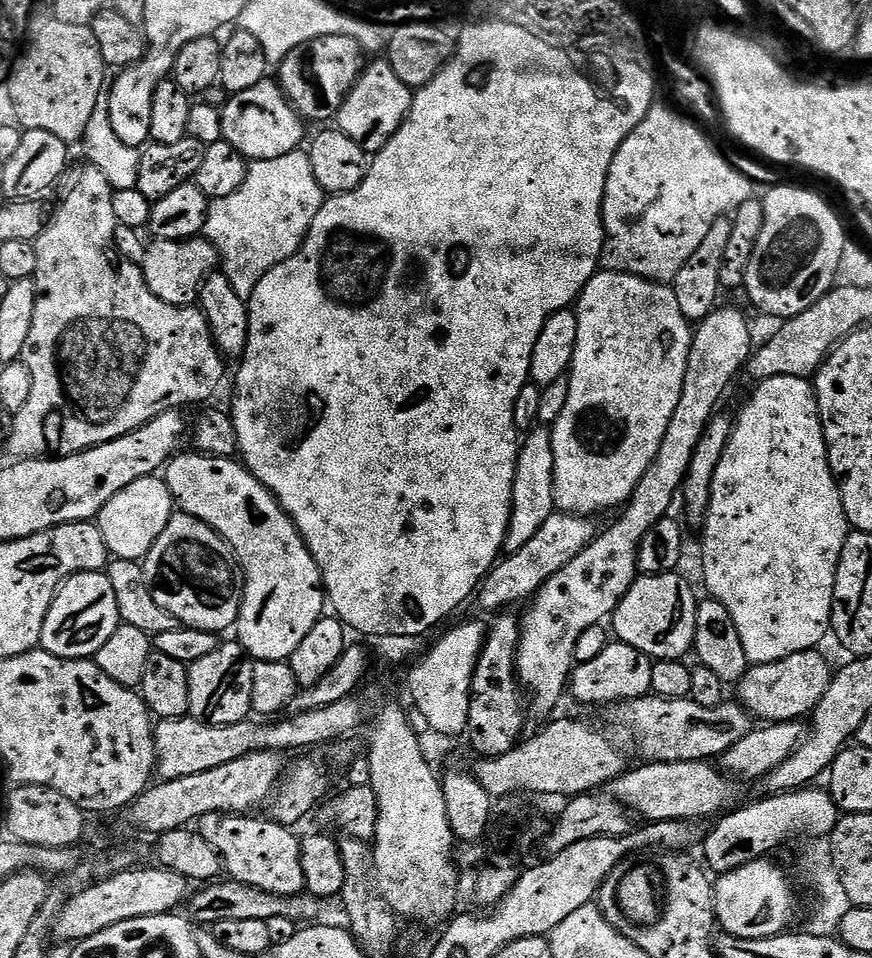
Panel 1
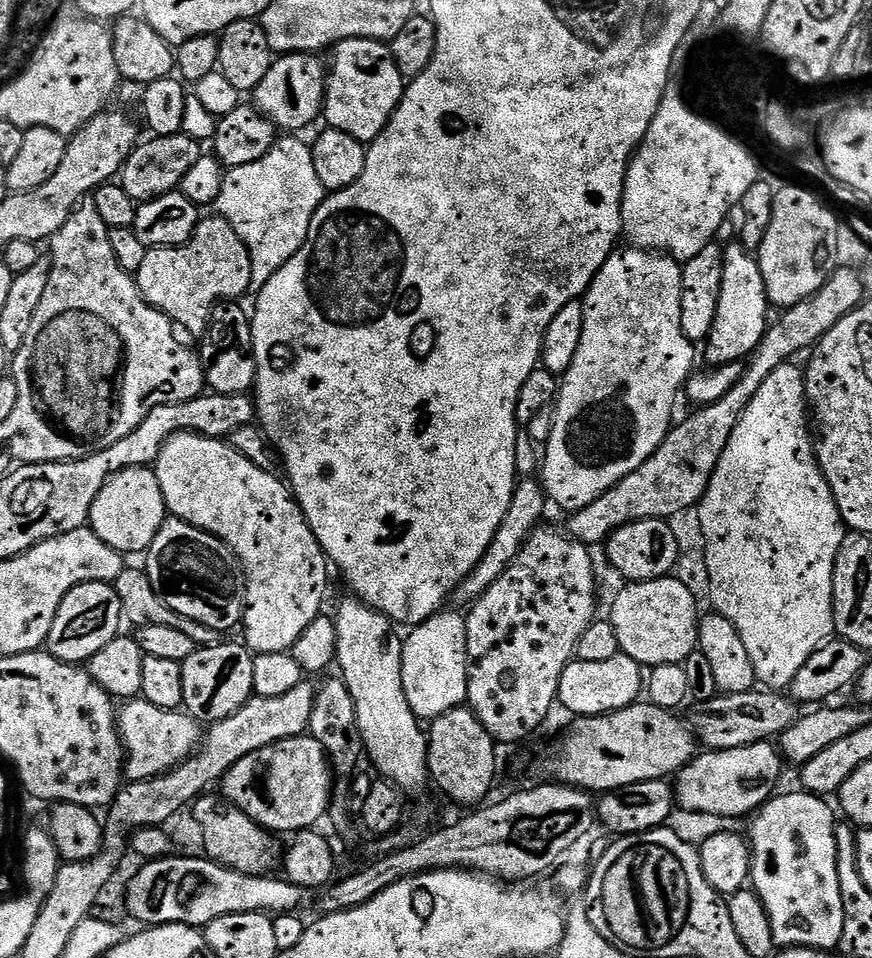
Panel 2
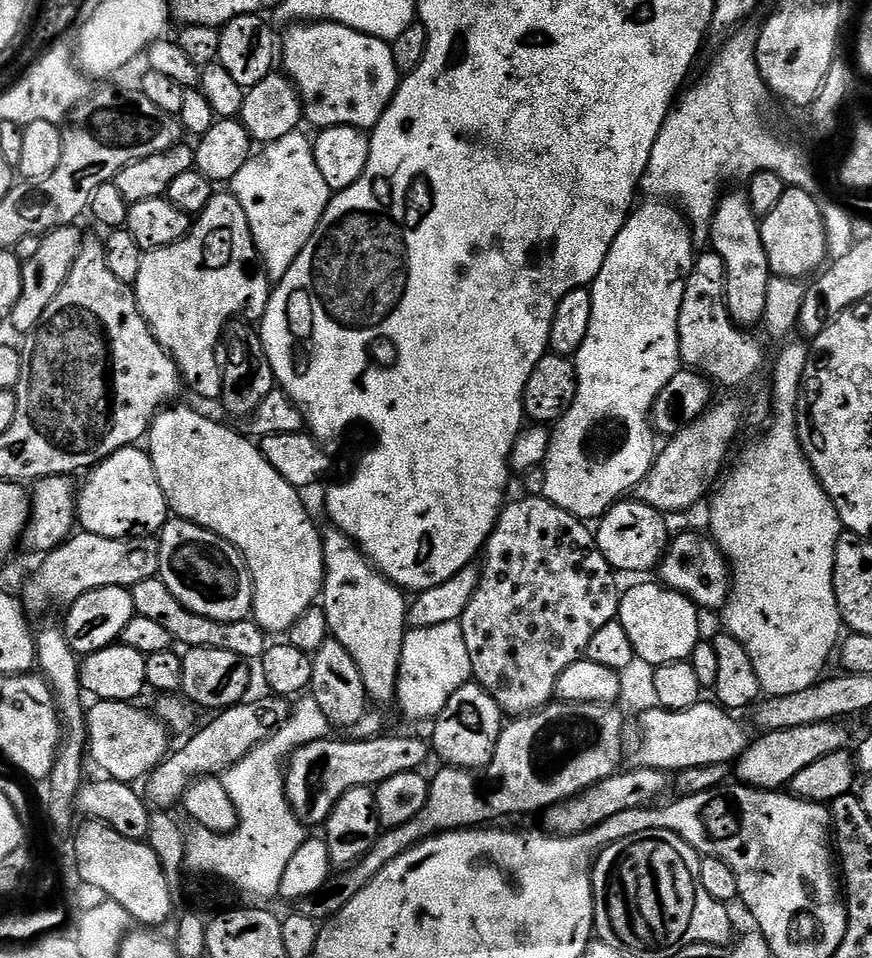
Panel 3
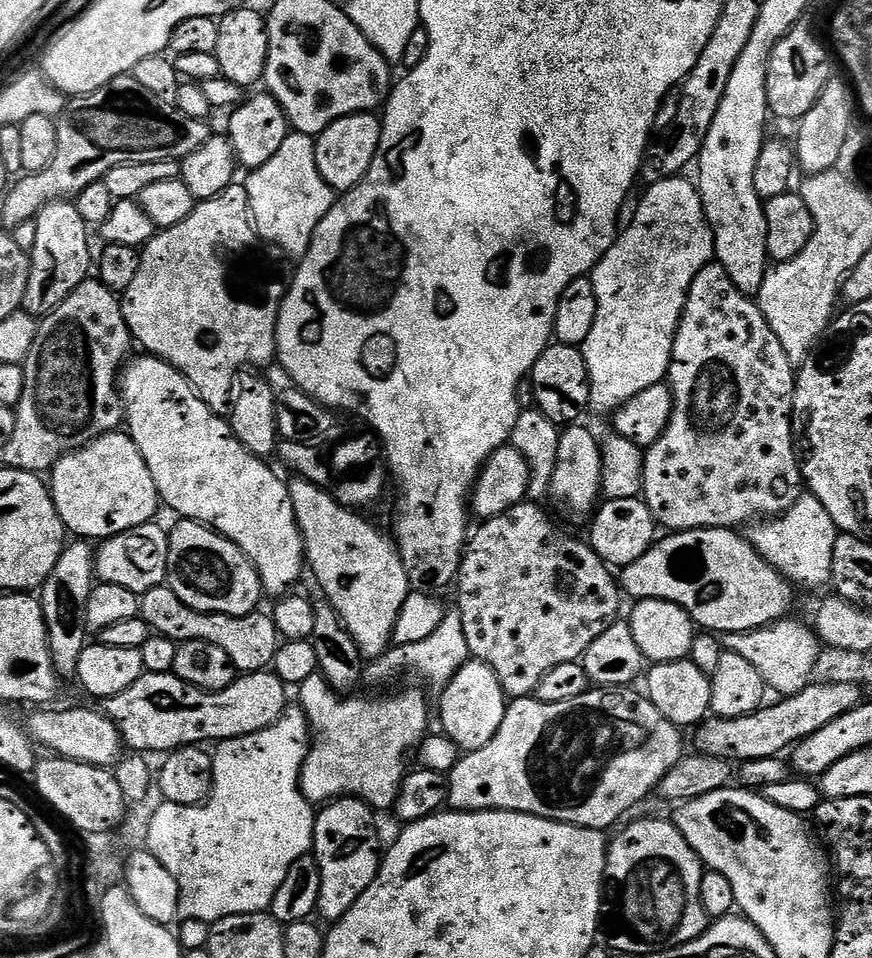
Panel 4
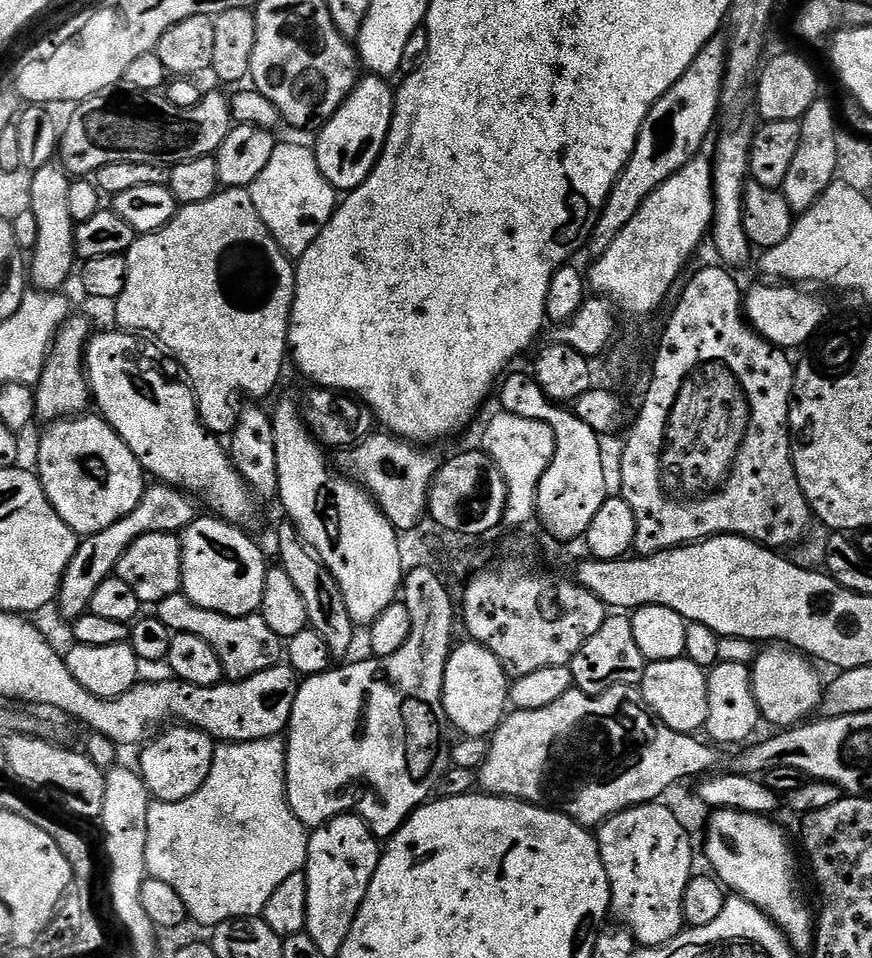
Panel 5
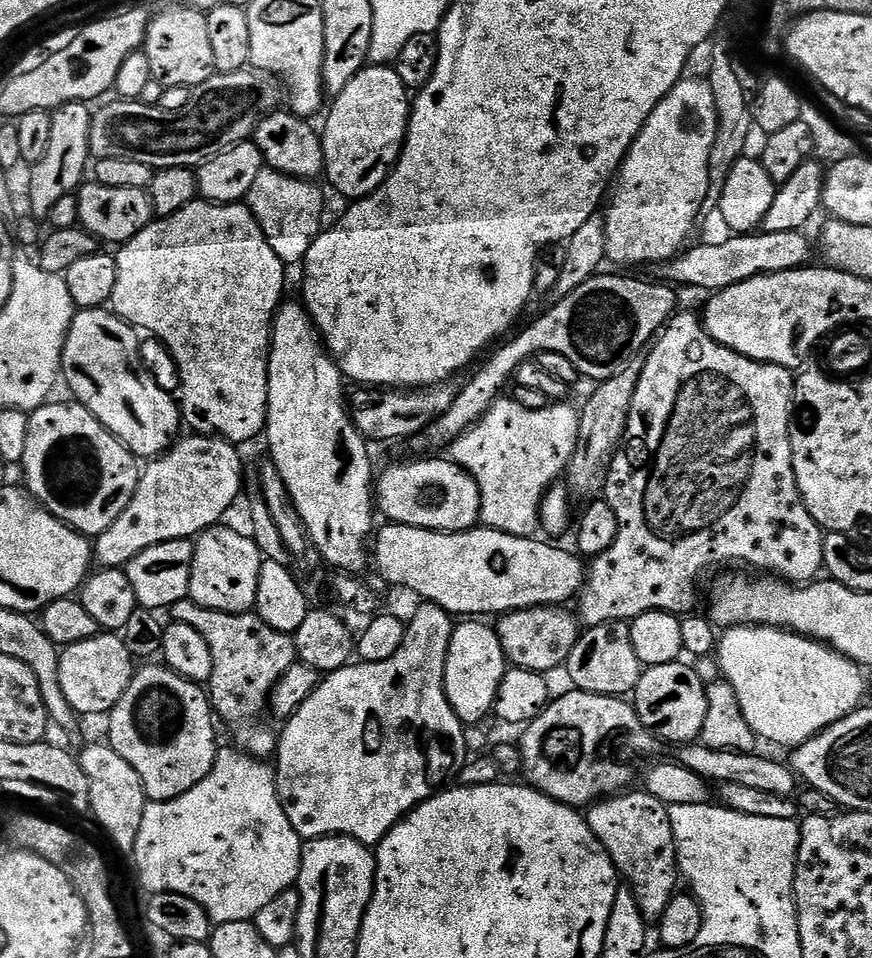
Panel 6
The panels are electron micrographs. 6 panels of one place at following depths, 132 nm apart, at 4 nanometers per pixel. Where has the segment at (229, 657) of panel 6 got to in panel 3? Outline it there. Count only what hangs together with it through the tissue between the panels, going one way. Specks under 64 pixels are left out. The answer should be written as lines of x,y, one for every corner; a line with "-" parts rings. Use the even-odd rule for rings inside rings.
159,578
138,582
130,591
136,615
160,623
165,628
166,634
170,634
177,645
184,644
185,649
230,650
230,654
238,654
245,662
259,661
260,657
264,655
266,634
251,618
238,622
222,622
194,614
189,608
182,606
182,602
178,602
178,598
174,598
174,594
170,594
168,587

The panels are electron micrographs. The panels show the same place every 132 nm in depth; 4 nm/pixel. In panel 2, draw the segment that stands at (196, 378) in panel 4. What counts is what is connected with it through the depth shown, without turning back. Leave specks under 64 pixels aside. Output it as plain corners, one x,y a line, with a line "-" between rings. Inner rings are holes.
219,214
205,215
194,230
194,234
185,244
176,248
149,248
142,266
134,273
136,284
143,294
145,302
168,316
173,325
185,328
192,336
203,337
208,330
208,320
212,317
214,306
226,300
239,301
240,296
249,295
248,287
252,281
250,254
238,238
234,226
226,222

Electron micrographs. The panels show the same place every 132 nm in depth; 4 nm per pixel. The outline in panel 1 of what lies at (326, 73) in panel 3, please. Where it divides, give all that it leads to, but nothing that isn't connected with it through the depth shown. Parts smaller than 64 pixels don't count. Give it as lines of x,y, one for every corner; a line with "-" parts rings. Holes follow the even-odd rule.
380,58
377,64
371,64
361,71
355,86
345,98
344,105
336,113
334,124
339,131
354,138
354,142
358,142
358,146
362,146
364,152
375,154
383,150
390,138
394,138
394,134
408,117
414,92
405,86
398,74
394,74
387,59

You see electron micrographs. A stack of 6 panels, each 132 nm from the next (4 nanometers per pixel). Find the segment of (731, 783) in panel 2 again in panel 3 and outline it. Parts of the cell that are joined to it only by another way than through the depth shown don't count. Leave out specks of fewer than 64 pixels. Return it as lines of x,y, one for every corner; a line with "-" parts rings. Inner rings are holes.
840,722
827,724
811,724
798,726
790,730
765,732
757,735
749,743
748,749
743,752
734,764
734,776
737,776
741,785
761,790
780,790
791,785
794,774
806,770
810,762
818,762
826,754
834,754
845,747
848,732

